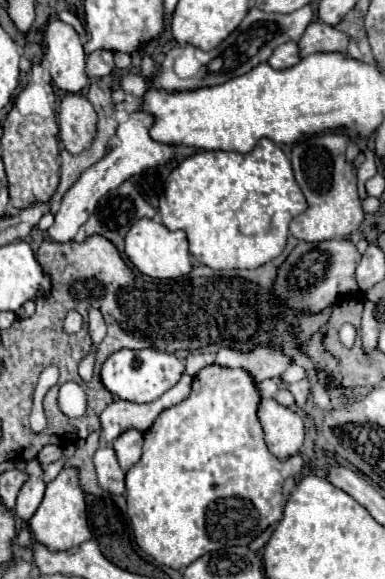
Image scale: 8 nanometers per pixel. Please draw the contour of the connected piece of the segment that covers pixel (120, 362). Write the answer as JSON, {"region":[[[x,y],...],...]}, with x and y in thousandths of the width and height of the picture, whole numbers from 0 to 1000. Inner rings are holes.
{"region":[[[400,601],[379,604],[306,604],[265,632],[270,667],[306,687],[332,694],[395,694],[442,674],[478,646],[478,625],[452,611],[416,608]]]}

